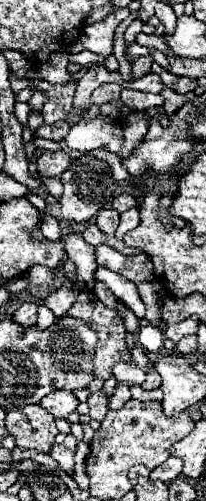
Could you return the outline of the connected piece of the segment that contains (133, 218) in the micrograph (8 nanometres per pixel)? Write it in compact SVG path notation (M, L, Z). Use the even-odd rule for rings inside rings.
M131 208L131 210L123 212L123 214L121 214L121 222L119 222L119 228L117 228L115 236L123 240L123 236L125 236L127 232L131 232L133 228L137 228L137 224L139 224L139 210L137 210L137 208Z

